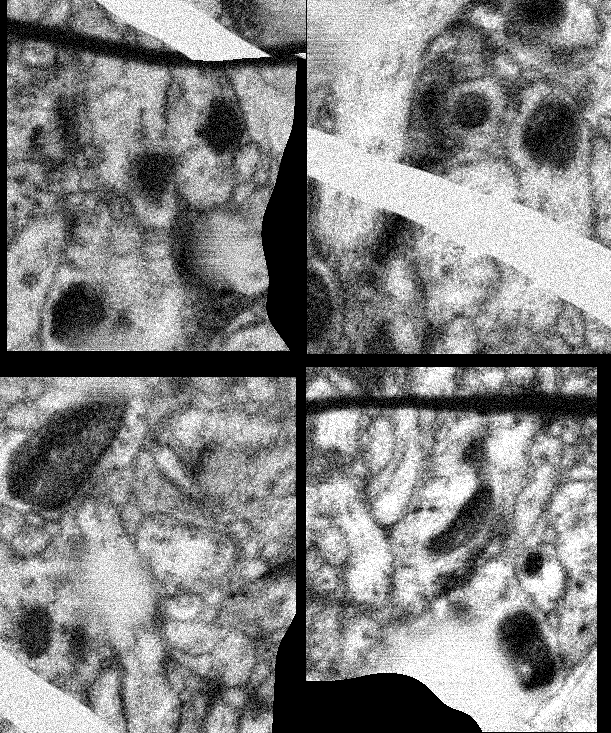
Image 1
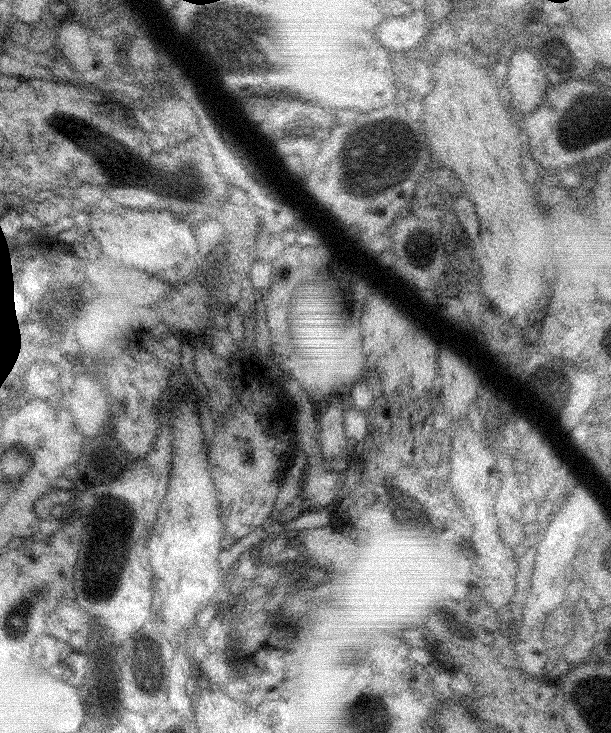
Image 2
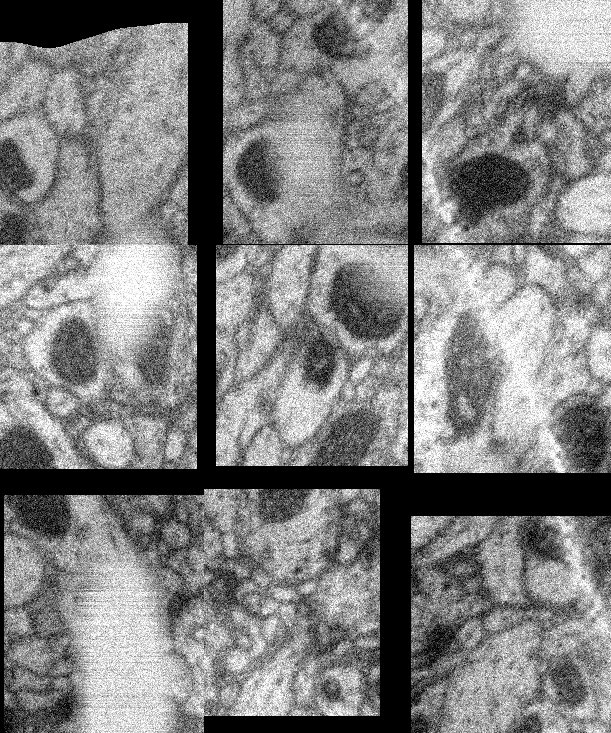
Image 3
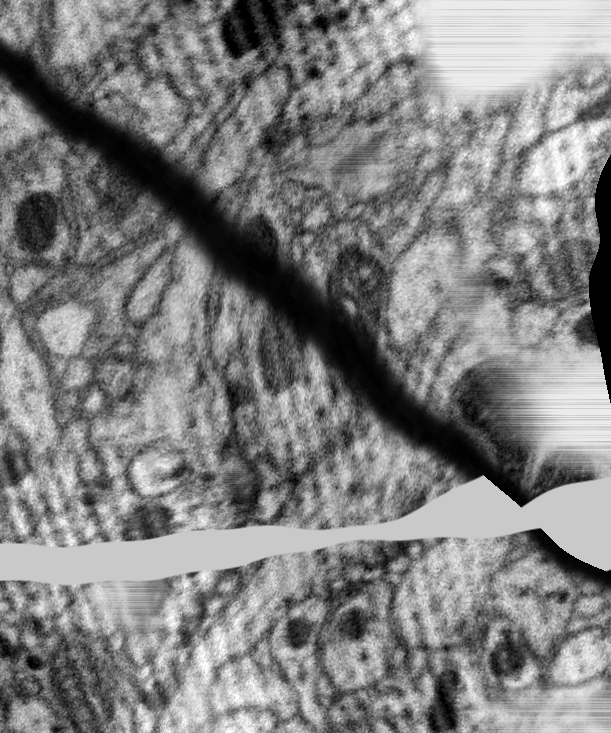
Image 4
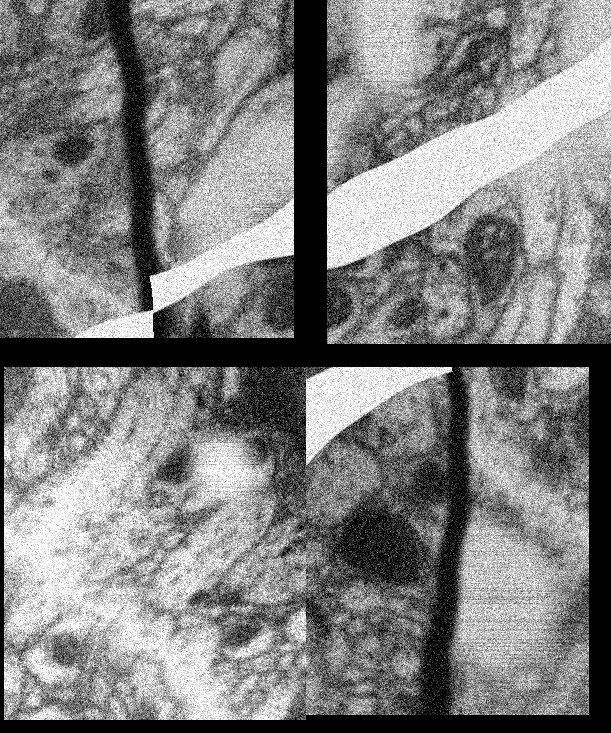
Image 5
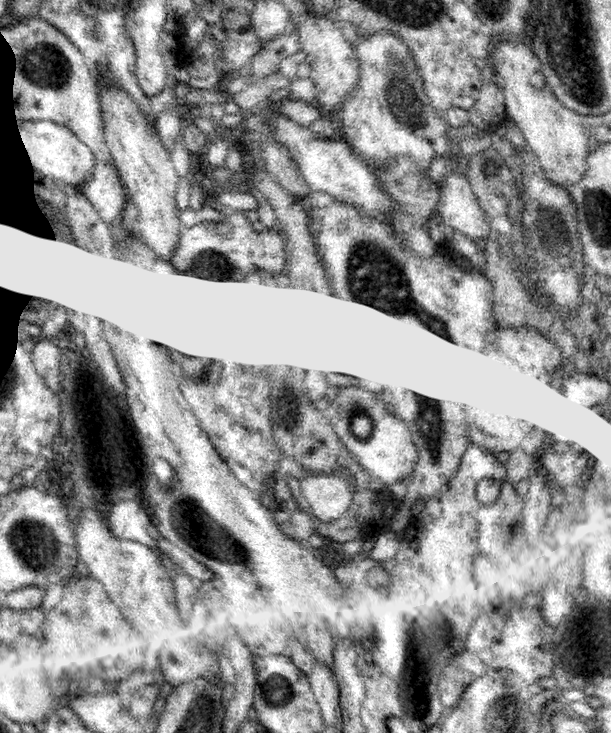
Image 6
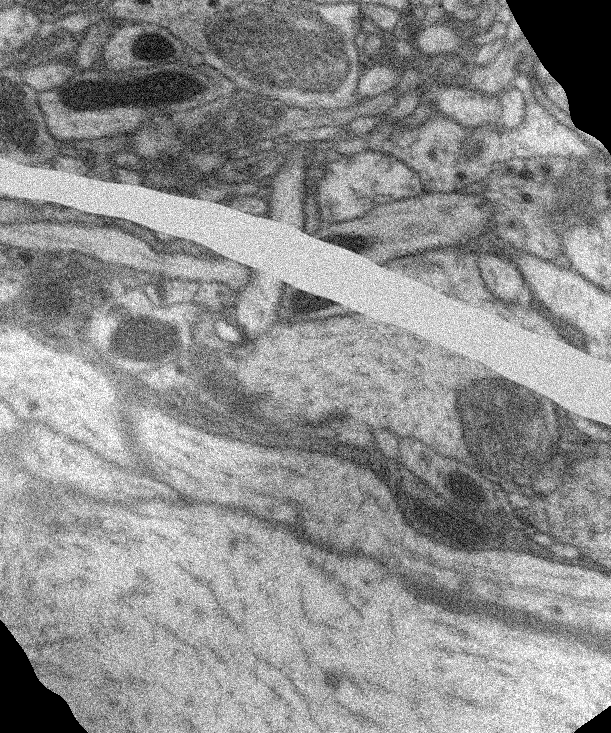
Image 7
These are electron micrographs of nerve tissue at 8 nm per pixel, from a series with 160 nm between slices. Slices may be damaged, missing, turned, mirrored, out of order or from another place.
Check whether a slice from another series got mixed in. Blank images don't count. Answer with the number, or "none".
7

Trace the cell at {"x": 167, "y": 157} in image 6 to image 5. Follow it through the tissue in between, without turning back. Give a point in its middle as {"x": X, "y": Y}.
{"x": 540, "y": 187}

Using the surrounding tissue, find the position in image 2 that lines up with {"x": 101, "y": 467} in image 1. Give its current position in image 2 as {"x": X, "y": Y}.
{"x": 239, "y": 165}

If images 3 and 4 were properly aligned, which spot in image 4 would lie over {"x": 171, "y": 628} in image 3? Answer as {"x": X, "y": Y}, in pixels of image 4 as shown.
{"x": 93, "y": 512}

